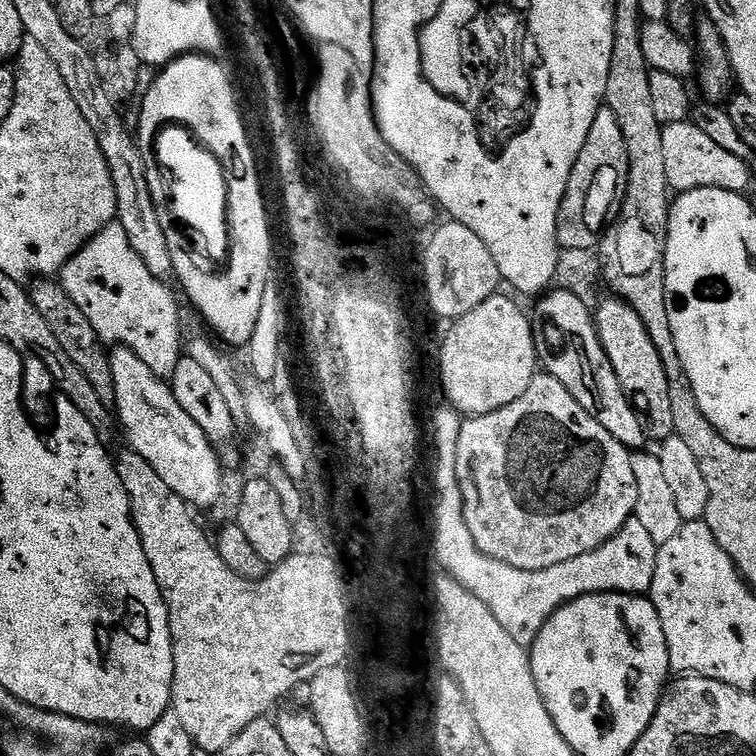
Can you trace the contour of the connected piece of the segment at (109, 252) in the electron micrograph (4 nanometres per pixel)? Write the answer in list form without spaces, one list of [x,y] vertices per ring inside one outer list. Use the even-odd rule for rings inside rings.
[[[119,222],[107,224],[94,239],[74,253],[64,271],[59,273],[58,280],[66,294],[74,298],[74,306],[90,318],[90,326],[94,326],[101,340],[113,340],[113,345],[134,350],[154,374],[172,377],[182,359],[180,308],[176,305],[176,296],[165,281],[146,270],[146,262],[138,258]]]

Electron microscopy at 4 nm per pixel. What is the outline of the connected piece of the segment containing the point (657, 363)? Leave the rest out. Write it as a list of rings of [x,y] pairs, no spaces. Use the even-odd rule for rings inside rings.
[[[612,294],[609,295],[609,300],[604,300],[600,305],[595,305],[594,308],[594,319],[596,322],[596,333],[598,338],[602,342],[602,346],[606,350],[606,354],[610,358],[610,366],[614,366],[614,374],[618,374],[618,382],[622,386],[622,390],[626,394],[629,404],[632,405],[632,408],[638,414],[638,418],[642,422],[642,430],[644,431],[645,437],[649,441],[656,440],[656,442],[663,442],[665,439],[674,433],[674,414],[670,411],[670,394],[668,393],[668,375],[666,370],[662,366],[662,358],[658,358],[658,346],[654,346],[654,342],[650,342],[650,334],[646,334],[646,326],[642,326],[642,318],[638,318],[638,314],[634,309],[629,306],[626,301],[621,300],[619,296]]]

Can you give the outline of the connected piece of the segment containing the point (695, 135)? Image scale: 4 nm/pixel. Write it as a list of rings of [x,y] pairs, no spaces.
[[[683,120],[662,127],[662,159],[666,162],[666,178],[673,193],[689,192],[699,188],[717,188],[731,192],[747,193],[752,184],[748,160],[735,157],[702,134],[698,126]]]

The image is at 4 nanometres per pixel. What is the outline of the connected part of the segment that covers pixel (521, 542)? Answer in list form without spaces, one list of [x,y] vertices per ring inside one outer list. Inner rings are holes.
[[[537,374],[530,382],[526,394],[522,394],[522,398],[510,402],[510,406],[502,406],[496,412],[465,419],[461,426],[458,437],[457,478],[460,480],[464,499],[466,524],[478,550],[489,560],[506,562],[506,566],[531,572],[546,570],[546,566],[558,566],[558,562],[570,562],[570,558],[578,558],[582,554],[598,550],[607,540],[613,540],[620,533],[626,521],[633,519],[642,483],[636,477],[632,456],[633,453],[628,447],[618,442],[618,438],[614,438],[614,434],[606,430],[606,426],[599,424],[586,409],[574,402],[574,394],[570,394],[570,390],[566,390],[566,386],[558,382],[558,378]]]

